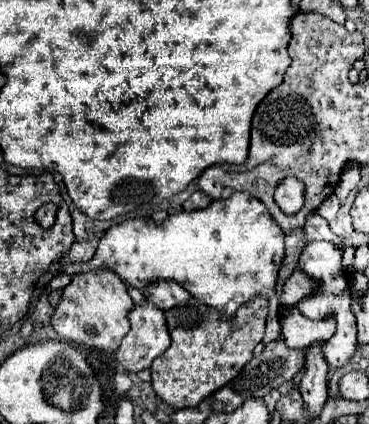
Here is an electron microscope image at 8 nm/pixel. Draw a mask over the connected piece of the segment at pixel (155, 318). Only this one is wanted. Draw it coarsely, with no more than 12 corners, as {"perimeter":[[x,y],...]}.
{"perimeter":[[151,302],[129,312],[117,362],[137,374],[169,346],[165,314]]}

